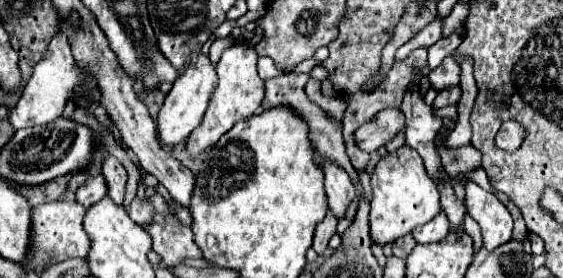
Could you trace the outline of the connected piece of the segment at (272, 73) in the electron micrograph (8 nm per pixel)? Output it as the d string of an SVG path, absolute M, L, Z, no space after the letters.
M267 56L259 57L257 70L259 77L261 77L264 81L282 74L282 71L278 71L272 59Z

